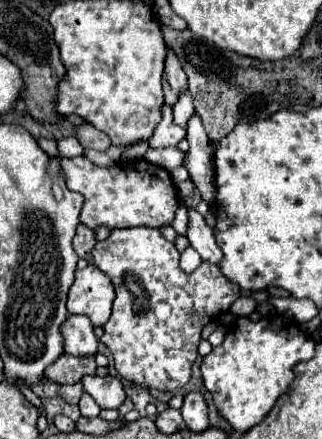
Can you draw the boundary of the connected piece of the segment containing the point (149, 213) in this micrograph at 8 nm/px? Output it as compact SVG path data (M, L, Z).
M85 157L61 159L61 167L67 179L67 187L85 197L79 221L89 229L97 225L105 225L109 229L125 229L125 227L161 227L169 225L175 219L179 209L177 189L169 177L169 173L153 165L145 159L133 163L115 163L111 167L97 167Z

